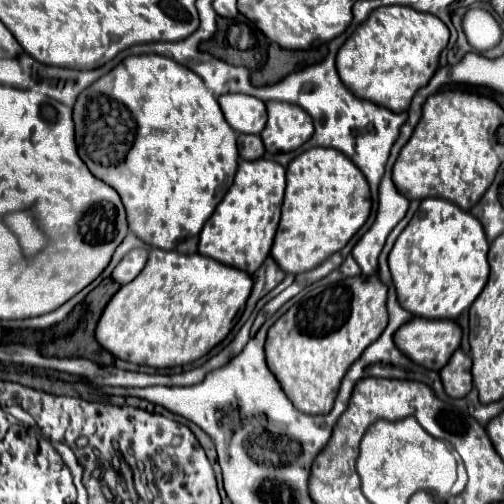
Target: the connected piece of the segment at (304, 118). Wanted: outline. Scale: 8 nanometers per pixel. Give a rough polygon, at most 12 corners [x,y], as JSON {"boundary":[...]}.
{"boundary":[[268,102],[268,152],[300,148],[314,132],[296,104]]}

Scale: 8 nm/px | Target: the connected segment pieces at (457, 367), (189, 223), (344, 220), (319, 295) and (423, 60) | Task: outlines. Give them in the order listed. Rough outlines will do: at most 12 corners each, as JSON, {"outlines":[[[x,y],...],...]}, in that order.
{"outlines":[[[456,350],[440,370],[444,390],[464,398],[472,390],[472,358]],[[128,56],[74,104],[78,154],[160,250],[238,170],[200,76]],[[310,148],[286,168],[270,254],[308,272],[372,210],[360,168]],[[378,276],[308,290],[270,330],[292,404],[328,414],[384,332]],[[382,6],[336,56],[358,98],[404,112],[450,30]]]}

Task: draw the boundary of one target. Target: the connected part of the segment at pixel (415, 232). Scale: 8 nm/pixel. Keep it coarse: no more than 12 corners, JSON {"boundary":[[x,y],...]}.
{"boundary":[[422,200],[388,266],[400,306],[456,320],[482,292],[480,220]]}

